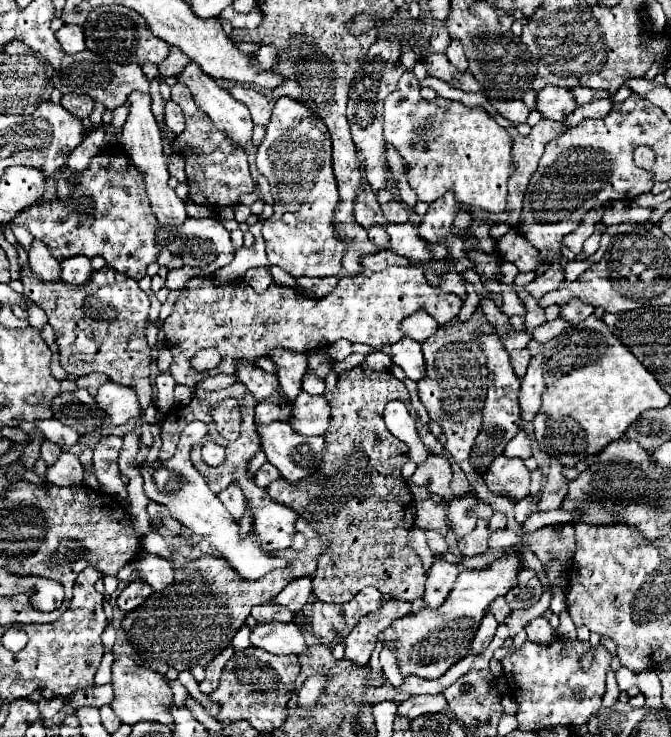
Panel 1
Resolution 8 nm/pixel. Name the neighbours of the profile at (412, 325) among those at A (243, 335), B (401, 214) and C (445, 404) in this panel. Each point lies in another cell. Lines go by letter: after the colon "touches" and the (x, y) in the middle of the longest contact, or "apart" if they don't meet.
A: touches (416, 312)
B: apart
C: touches (429, 336)

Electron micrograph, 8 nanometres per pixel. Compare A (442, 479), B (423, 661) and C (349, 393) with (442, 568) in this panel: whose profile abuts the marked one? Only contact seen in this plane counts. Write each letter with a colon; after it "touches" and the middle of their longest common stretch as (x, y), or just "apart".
A: apart
B: touches (447, 595)
C: touches (425, 585)

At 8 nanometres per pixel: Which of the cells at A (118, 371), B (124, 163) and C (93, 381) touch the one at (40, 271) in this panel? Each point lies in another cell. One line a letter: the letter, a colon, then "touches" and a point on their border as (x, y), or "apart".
A: touches (39, 279)
B: touches (48, 249)
C: apart

